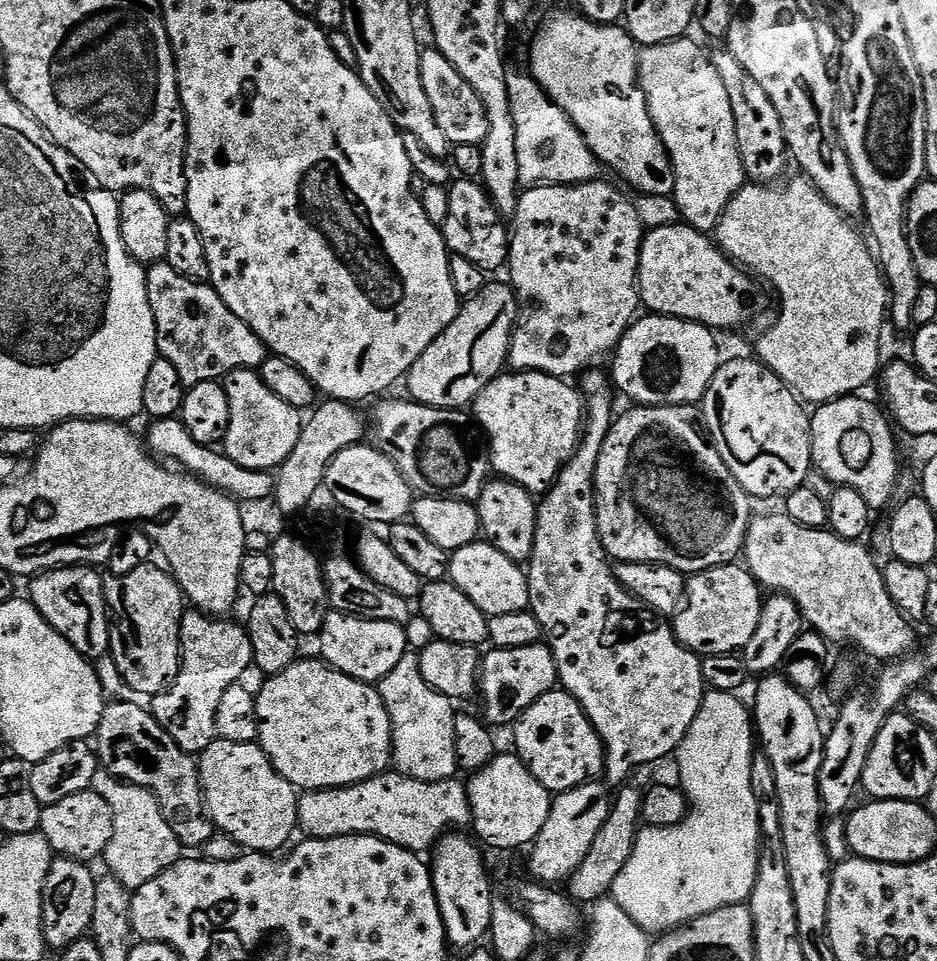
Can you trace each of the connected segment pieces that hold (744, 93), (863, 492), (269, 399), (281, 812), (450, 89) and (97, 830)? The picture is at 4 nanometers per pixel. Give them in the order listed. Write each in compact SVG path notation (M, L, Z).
M713 51L711 57L712 65L718 70L718 78L722 78L722 86L726 86L726 95L730 97L730 110L734 110L734 134L738 138L738 154L742 158L745 177L757 184L771 185L779 181L776 179L790 164L790 153L782 130L782 118L778 118L778 110L774 110L774 102L770 102L766 90L762 90L732 52Z
M844 396L819 405L811 413L812 463L815 471L820 471L832 486L854 489L872 510L878 510L887 506L896 484L896 440L885 409L862 397Z
M240 368L222 381L230 402L230 426L222 441L222 451L246 470L267 472L279 469L290 450L298 446L302 427L302 412L288 405L266 386L259 371Z
M215 739L209 748L199 753L200 787L204 790L204 807L212 823L223 835L229 836L241 849L256 854L276 854L298 828L298 792L270 762L259 743L226 742Z
M428 46L420 53L422 84L434 106L434 118L438 118L438 126L442 134L446 134L449 145L475 144L481 145L488 133L487 112L482 98L474 90L470 82L450 64L434 46Z
M96 790L70 794L62 802L47 805L40 813L40 835L46 838L57 857L85 862L99 861L114 834L114 814L108 796L99 796Z

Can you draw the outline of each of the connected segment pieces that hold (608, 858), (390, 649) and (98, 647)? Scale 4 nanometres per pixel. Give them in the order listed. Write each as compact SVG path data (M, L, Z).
M621 787L617 791L621 791L617 796L615 793L610 814L606 818L606 822L602 822L602 830L598 830L598 838L594 838L594 842L590 846L590 854L586 854L586 858L582 858L582 864L566 881L567 895L581 905L591 905L611 893L614 878L618 878L618 874L622 872L622 866L626 866L626 861L630 858L634 848L636 833L642 824L640 811L644 801L644 792L641 789L628 787Z
M335 610L327 613L318 641L320 641L321 652L319 655L329 668L337 668L342 674L371 685L386 678L390 670L394 669L403 656L410 652L404 625L363 620Z
M73 566L70 568L54 568L46 572L39 573L31 581L32 596L30 595L30 603L34 605L42 614L42 618L46 618L46 622L54 630L58 630L58 634L62 634L66 638L66 642L70 642L70 646L74 646L74 650L78 654L85 656L90 662L97 662L109 655L108 651L108 605L106 603L106 580L99 576L97 569L92 566Z

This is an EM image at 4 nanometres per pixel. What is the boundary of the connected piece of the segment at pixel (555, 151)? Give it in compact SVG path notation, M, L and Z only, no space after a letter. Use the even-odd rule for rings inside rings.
M527 71L508 73L510 110L514 114L514 130L518 146L518 174L521 185L585 184L601 175L602 165L586 146L584 135L542 86Z

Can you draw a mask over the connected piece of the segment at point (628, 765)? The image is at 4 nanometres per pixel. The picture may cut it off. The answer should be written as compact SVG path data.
M588 370L583 373L584 388L582 387L582 399L586 405L586 419L582 425L582 435L580 445L576 447L576 453L565 462L563 470L558 474L558 478L552 483L551 488L543 493L536 509L536 533L534 534L534 550L531 560L526 564L526 575L528 577L528 608L538 618L543 639L549 648L552 649L552 657L556 663L556 675L563 691L569 692L582 706L582 710L590 718L594 730L600 736L604 744L604 766L606 769L606 780L609 785L620 786L635 768L640 768L643 764L652 764L655 760L660 760L663 756L671 757L676 749L680 747L682 738L690 730L694 718L700 709L700 703L706 691L701 657L689 648L683 648L676 641L676 633L672 631L672 625L665 617L656 613L652 608L647 608L638 598L631 596L623 586L616 580L615 571L610 570L610 557L604 551L598 526L596 525L596 467L598 466L598 454L606 442L606 434L612 429L614 411L612 412L612 396L614 388L610 383L610 376L607 371L596 372Z

